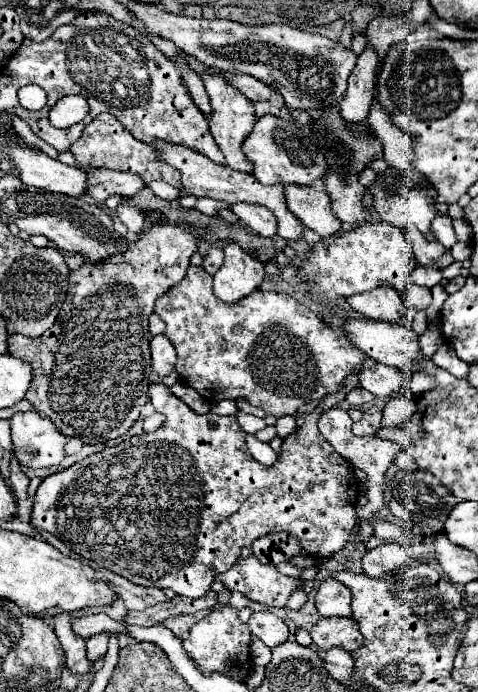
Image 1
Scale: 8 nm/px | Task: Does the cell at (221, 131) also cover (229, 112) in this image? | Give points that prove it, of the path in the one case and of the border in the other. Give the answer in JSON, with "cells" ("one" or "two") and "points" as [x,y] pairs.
{"cells":"one","points":[[227,123]]}

